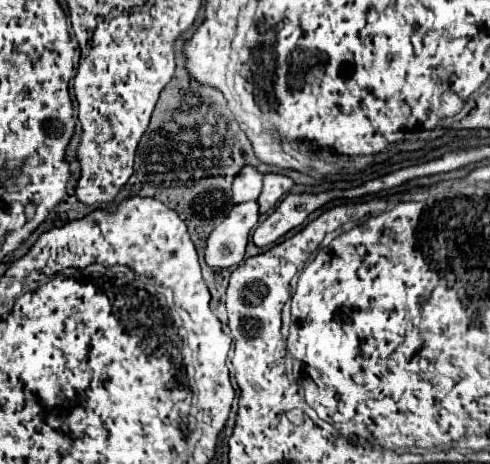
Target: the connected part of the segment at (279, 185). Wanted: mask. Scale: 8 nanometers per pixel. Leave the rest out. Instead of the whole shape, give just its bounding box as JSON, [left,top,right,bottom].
[258,174,294,214]

